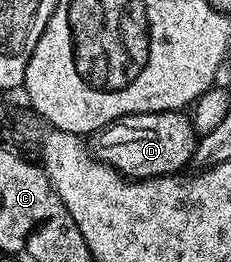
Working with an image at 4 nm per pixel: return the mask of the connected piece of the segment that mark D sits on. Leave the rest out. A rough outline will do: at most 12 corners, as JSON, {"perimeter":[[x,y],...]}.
{"perimeter":[[184,111],[135,113],[90,148],[129,179],[179,174],[198,134]]}

